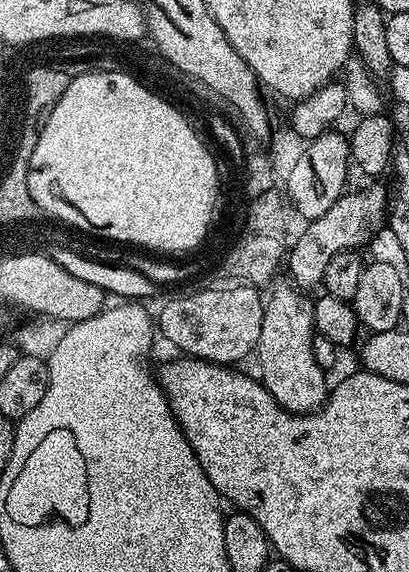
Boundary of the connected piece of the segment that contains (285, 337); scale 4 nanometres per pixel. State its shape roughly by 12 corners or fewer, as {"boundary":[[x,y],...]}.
{"boundary":[[267,296],[254,359],[280,407],[311,413],[325,368],[292,363],[288,311]]}

